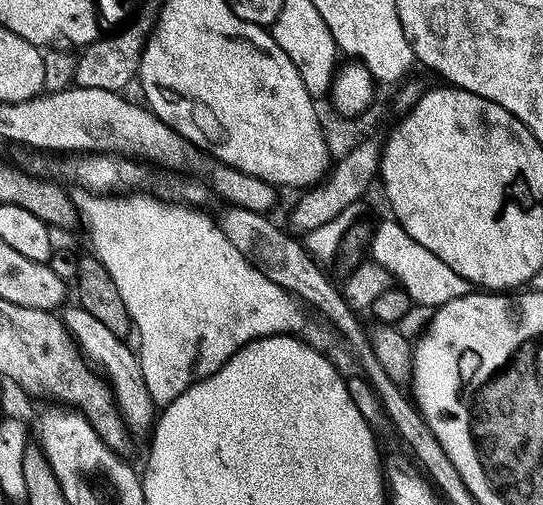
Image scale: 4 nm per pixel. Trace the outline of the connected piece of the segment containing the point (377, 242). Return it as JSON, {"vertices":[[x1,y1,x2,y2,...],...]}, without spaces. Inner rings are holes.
{"vertices":[[386,217,386,220,377,222,373,228,368,253,371,260,393,276,413,304,424,304,437,309,456,298,466,297,474,291,474,286,468,280,451,270,446,263,442,262,442,259,432,251,427,251,426,247,416,239,411,239,395,218]]}

